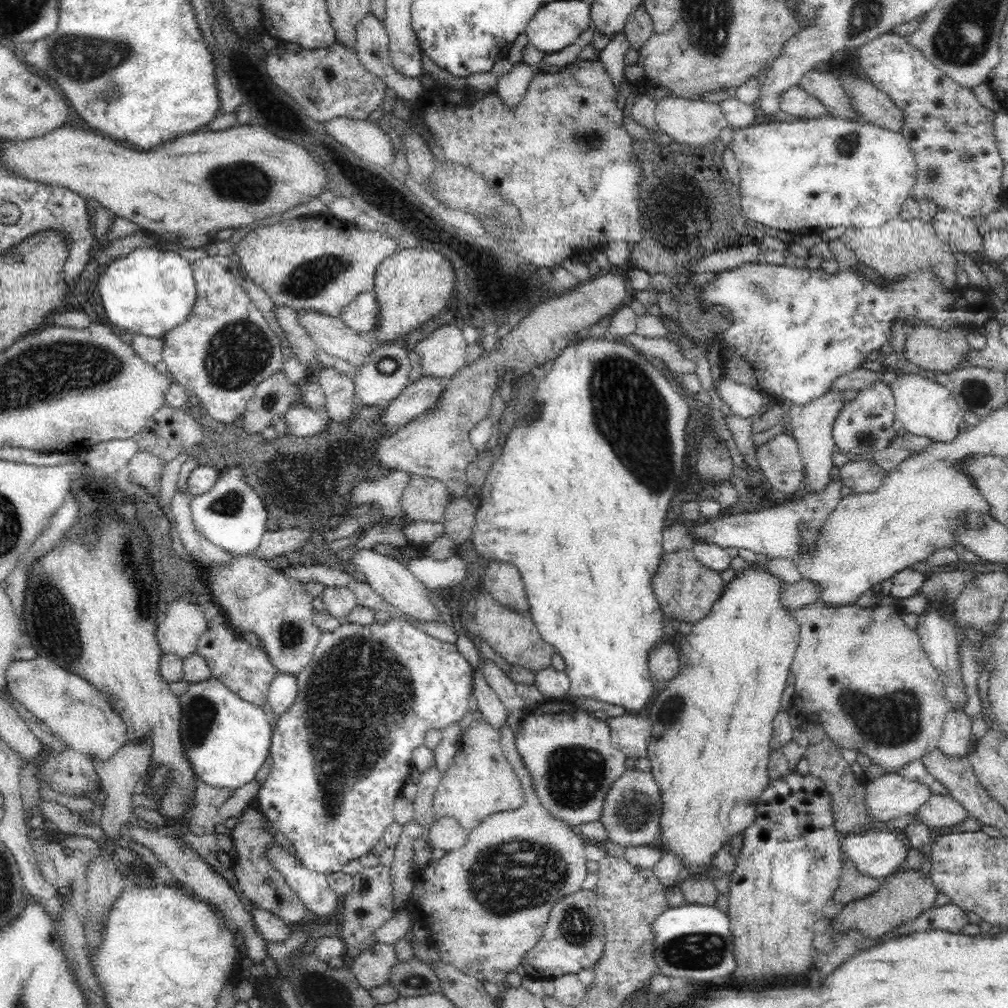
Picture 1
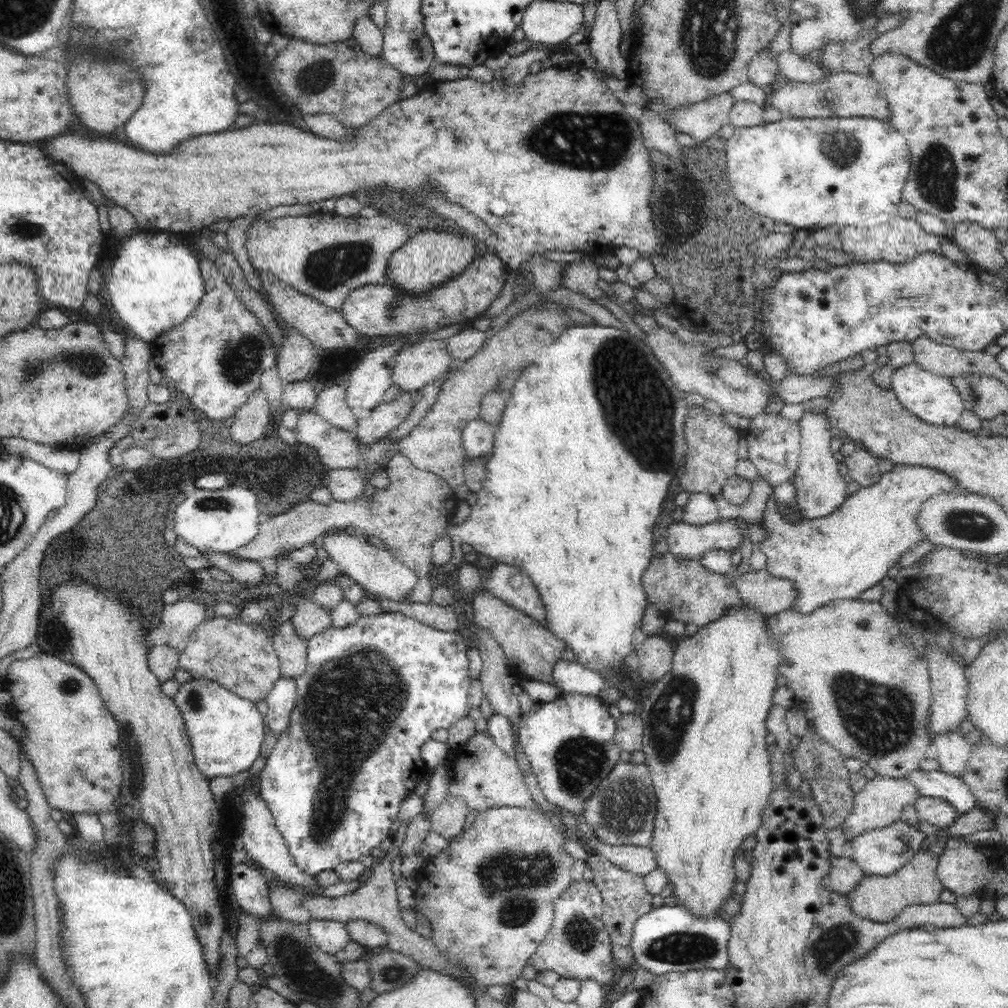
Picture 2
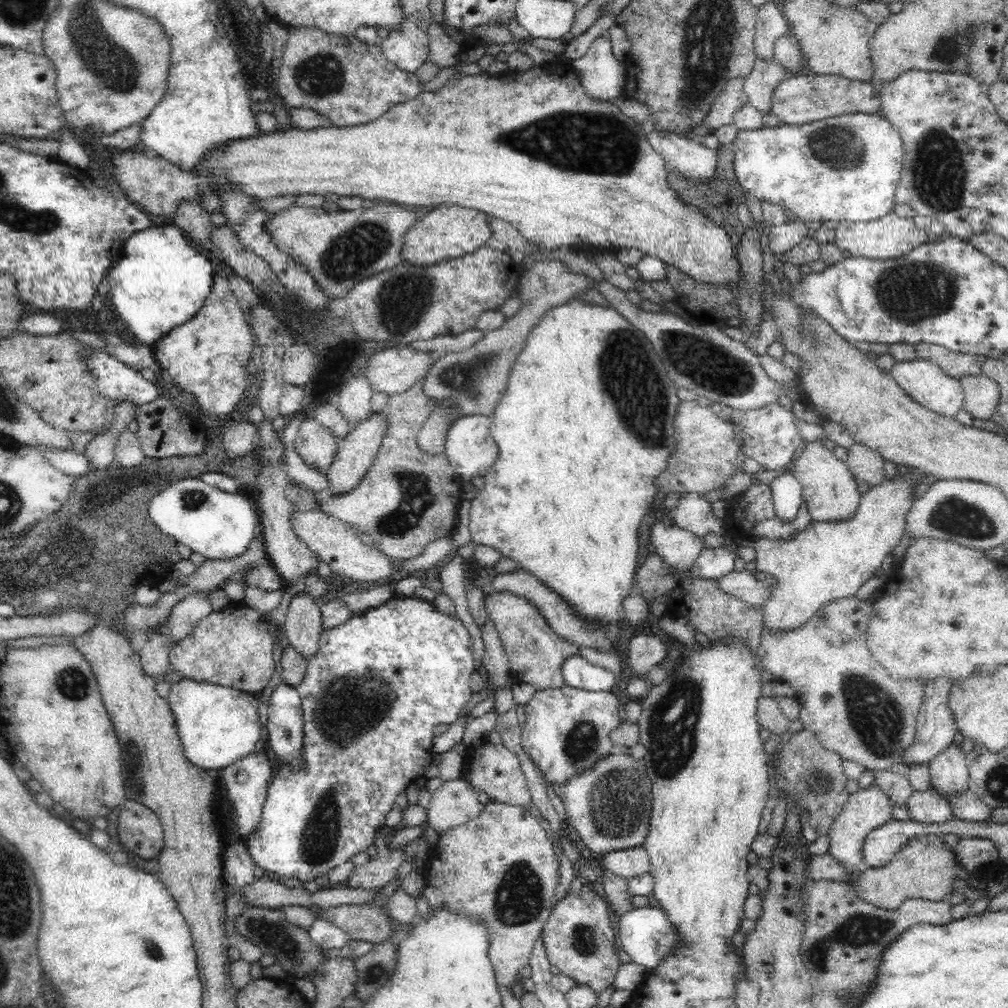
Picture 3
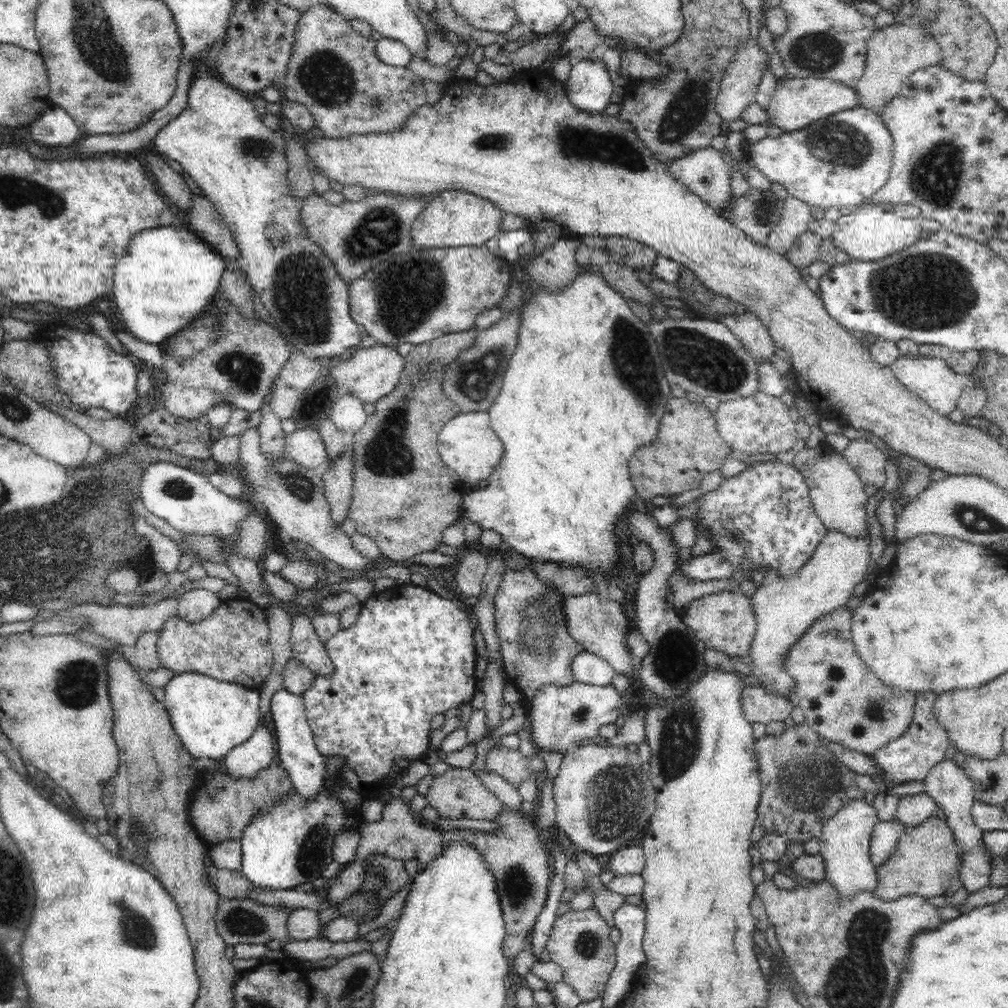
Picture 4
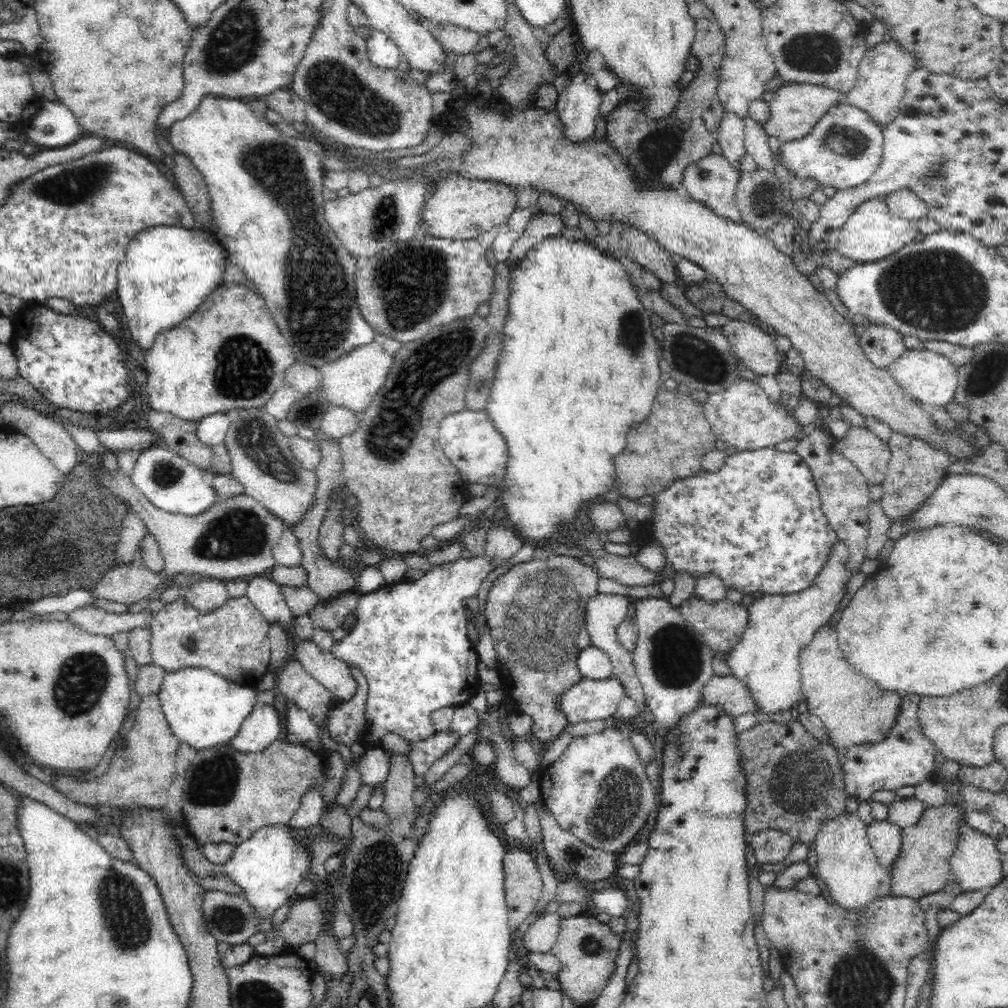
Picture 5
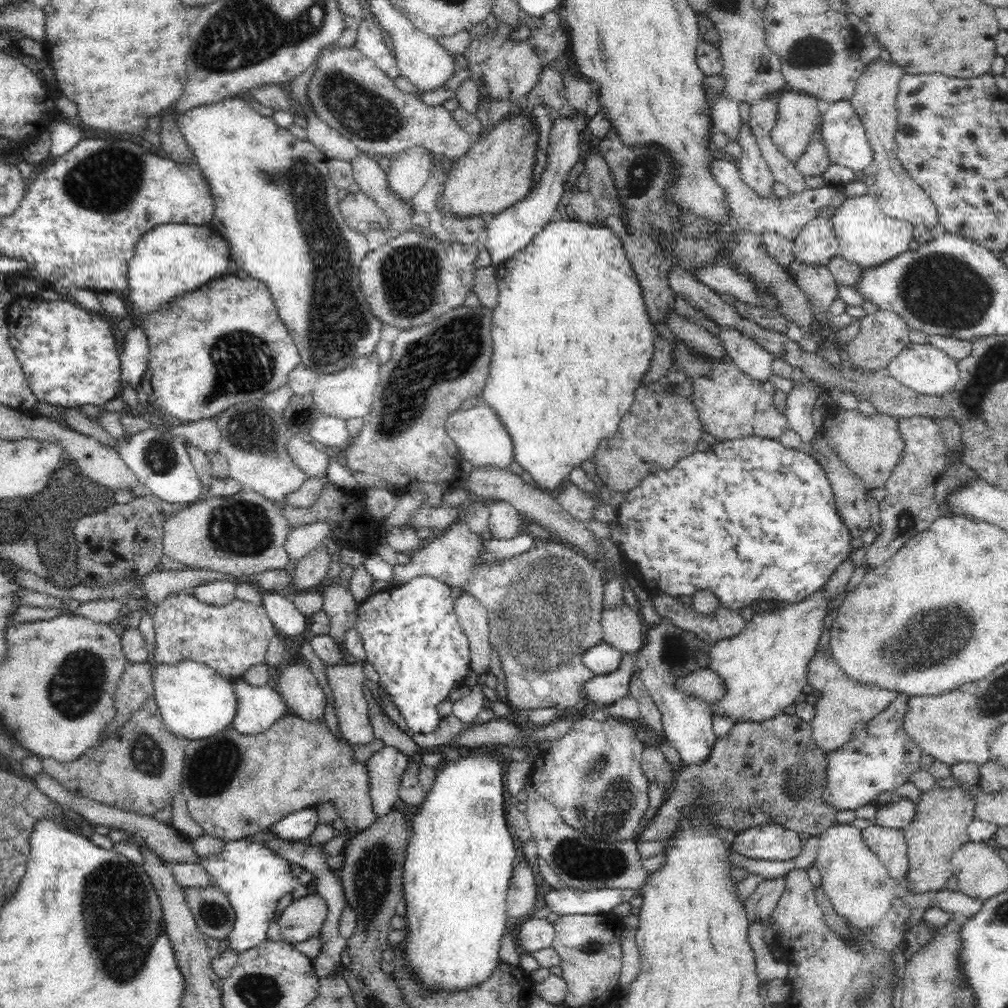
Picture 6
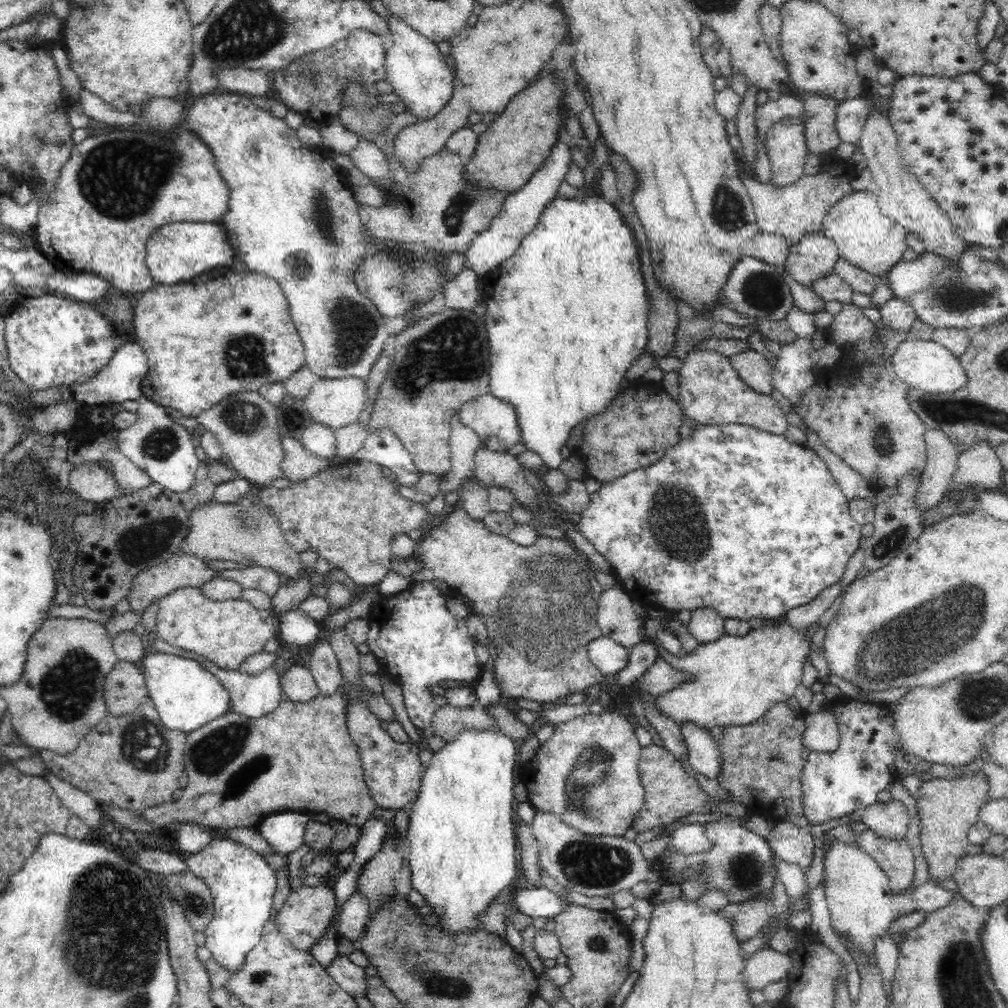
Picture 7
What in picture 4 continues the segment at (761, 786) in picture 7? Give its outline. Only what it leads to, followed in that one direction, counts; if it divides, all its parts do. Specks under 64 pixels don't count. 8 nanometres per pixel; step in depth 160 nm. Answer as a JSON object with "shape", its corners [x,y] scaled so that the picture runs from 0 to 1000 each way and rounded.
{"shape":[[[799,718],[782,722],[773,730],[760,729],[751,733],[750,745],[756,775],[751,817],[758,819],[760,825],[778,830],[781,835],[795,837],[806,829],[813,830],[819,815],[843,794],[839,784],[845,780],[845,765],[835,760],[826,746],[819,742],[814,730]]]}

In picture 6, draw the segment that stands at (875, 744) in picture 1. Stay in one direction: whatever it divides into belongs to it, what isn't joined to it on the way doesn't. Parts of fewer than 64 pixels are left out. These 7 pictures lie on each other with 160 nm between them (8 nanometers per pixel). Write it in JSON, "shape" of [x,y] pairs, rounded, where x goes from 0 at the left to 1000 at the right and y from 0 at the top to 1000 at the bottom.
{"shape":[[[823,643],[811,645],[804,653],[800,673],[801,679],[808,686],[815,688],[808,699],[810,708],[805,722],[810,739],[819,748],[835,742],[851,724],[859,724],[859,720],[871,708],[877,707],[890,690],[887,686],[881,687],[868,680],[857,680],[843,673],[827,655]]]}

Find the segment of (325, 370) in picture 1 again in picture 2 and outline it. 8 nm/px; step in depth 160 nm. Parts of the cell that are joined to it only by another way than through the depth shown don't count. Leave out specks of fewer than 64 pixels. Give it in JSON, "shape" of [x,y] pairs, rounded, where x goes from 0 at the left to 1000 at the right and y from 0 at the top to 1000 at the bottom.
{"shape":[[[329,381],[321,385],[314,390],[312,407],[330,424],[349,429],[354,425],[354,417],[351,416],[347,403],[343,399],[343,386],[344,381]]]}

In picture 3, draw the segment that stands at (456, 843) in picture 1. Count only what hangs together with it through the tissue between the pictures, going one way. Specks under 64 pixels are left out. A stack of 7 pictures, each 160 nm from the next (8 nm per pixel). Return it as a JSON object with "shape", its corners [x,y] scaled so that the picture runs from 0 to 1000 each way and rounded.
{"shape":[[[458,772],[439,776],[428,789],[424,802],[426,819],[436,827],[463,817],[474,810],[479,799]]]}

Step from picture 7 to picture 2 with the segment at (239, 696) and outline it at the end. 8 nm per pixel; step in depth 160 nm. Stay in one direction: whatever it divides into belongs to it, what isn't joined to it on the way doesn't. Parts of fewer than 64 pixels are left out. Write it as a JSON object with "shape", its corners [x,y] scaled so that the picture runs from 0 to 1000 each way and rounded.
{"shape":[[[250,777],[243,779],[242,786],[240,785],[240,792],[242,792],[241,801],[241,815],[239,829],[242,833],[243,844],[253,857],[272,865],[281,875],[288,877],[288,879],[298,879],[300,883],[306,883],[307,889],[321,890],[321,891],[335,891],[347,886],[350,886],[355,879],[358,879],[356,872],[346,873],[345,875],[337,874],[336,876],[327,879],[319,879],[313,873],[312,867],[304,867],[299,861],[296,861],[294,855],[288,847],[284,834],[278,828],[278,825],[273,819],[273,814],[264,802],[264,797],[258,793],[258,789],[252,788],[249,781]]]}

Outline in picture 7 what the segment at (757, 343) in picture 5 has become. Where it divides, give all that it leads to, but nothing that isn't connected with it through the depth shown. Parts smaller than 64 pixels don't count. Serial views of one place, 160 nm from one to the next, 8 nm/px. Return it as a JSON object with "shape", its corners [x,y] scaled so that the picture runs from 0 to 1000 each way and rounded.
{"shape":[[[743,344],[723,356],[740,381],[756,391],[765,391],[767,360],[762,352],[750,349]]]}

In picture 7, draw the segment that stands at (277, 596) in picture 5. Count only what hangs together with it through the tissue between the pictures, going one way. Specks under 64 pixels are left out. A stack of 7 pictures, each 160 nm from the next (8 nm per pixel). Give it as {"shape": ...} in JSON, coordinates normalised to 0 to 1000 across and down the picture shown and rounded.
{"shape":[[[288,603],[288,605],[278,607],[274,613],[274,622],[275,633],[288,639],[309,642],[316,635],[316,616],[308,613],[297,603]]]}

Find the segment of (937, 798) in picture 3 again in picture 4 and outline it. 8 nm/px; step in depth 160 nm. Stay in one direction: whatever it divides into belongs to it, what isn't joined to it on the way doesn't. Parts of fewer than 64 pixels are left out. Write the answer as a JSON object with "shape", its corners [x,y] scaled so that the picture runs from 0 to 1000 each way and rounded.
{"shape":[[[918,786],[892,791],[888,813],[901,820],[909,820],[929,811],[929,795]]]}

